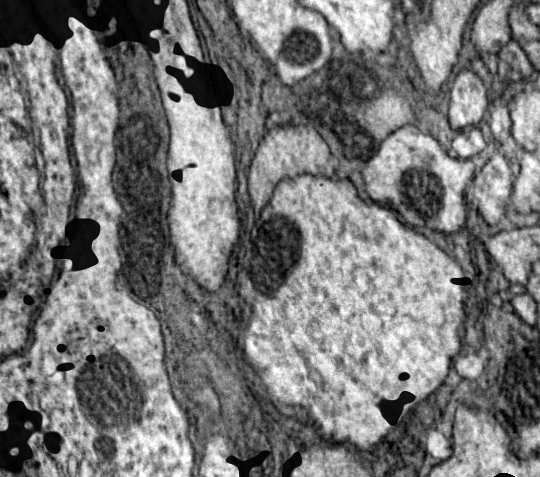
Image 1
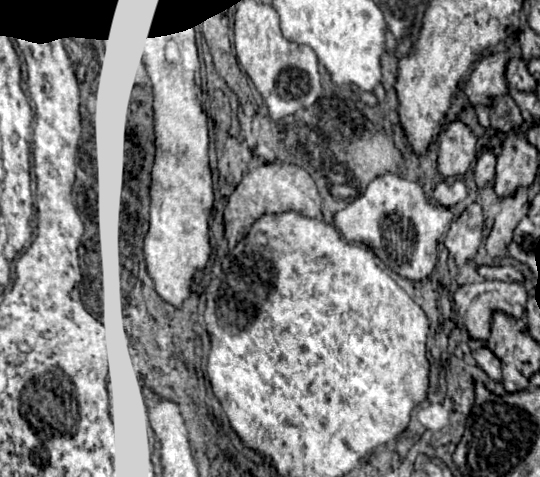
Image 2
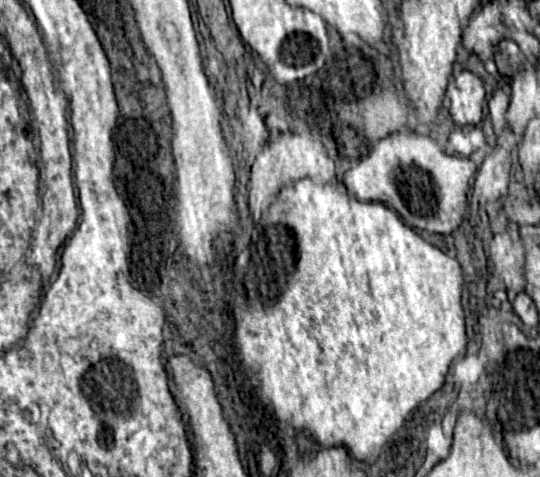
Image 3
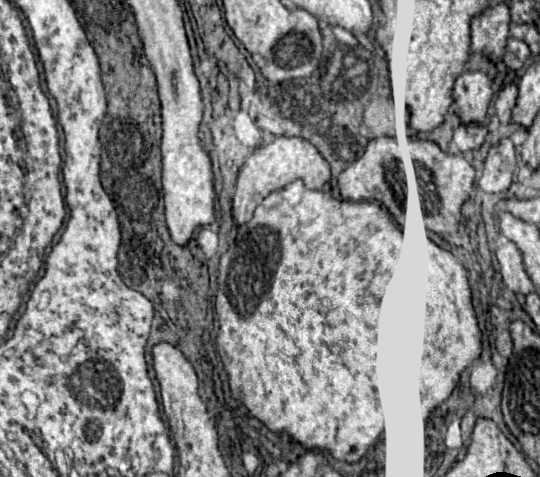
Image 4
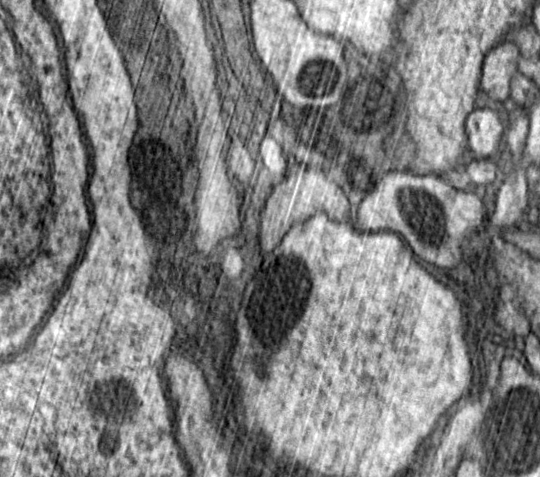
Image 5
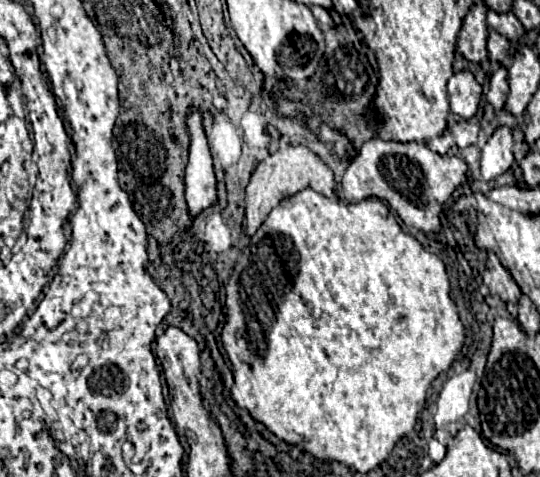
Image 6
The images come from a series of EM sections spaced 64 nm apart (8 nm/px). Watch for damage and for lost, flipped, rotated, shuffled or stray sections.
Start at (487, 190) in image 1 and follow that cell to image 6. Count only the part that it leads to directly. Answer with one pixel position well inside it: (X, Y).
(498, 156)

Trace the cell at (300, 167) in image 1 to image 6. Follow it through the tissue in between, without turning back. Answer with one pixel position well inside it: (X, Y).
(283, 175)

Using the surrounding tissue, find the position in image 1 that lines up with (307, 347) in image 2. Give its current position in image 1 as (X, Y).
(337, 310)

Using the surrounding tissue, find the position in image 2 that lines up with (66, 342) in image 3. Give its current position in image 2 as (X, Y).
(13, 353)

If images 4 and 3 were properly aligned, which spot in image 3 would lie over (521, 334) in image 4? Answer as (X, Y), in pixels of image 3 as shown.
(508, 334)

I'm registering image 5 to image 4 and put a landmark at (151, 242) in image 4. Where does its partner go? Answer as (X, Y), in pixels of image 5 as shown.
(176, 263)

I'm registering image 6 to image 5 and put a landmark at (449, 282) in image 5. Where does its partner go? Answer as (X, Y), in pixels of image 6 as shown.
(438, 247)

